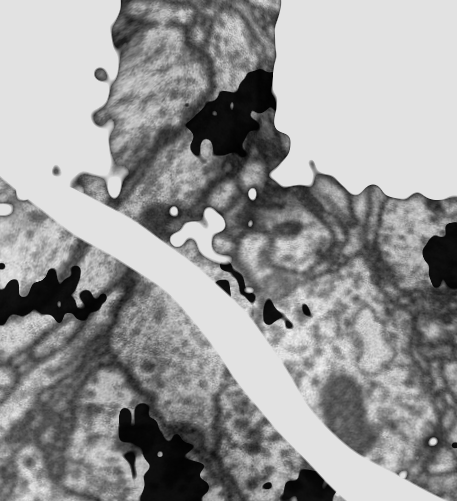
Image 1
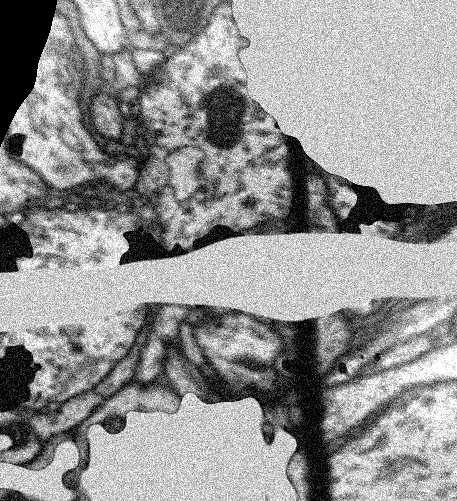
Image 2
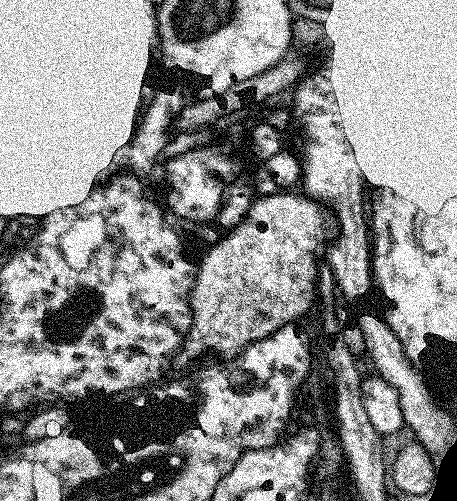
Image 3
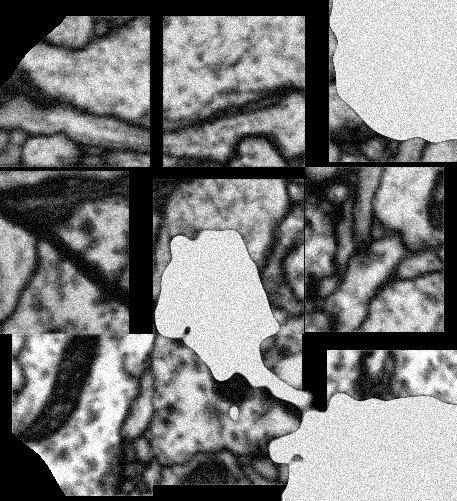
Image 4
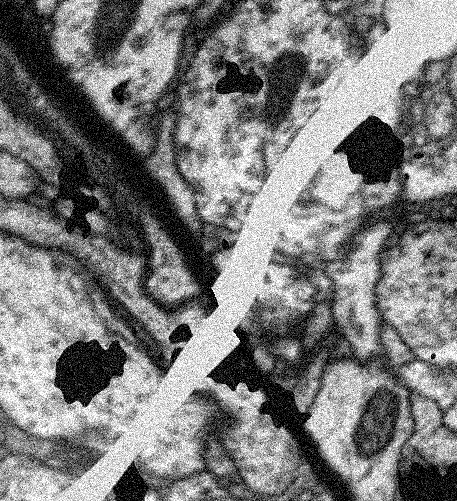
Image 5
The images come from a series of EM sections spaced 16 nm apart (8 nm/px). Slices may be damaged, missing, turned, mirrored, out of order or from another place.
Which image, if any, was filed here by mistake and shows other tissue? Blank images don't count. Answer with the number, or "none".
none

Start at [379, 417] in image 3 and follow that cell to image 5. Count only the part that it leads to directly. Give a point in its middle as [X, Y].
[13, 176]

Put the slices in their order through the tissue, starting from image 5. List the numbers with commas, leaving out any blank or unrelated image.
5, 4, 3, 2, 1

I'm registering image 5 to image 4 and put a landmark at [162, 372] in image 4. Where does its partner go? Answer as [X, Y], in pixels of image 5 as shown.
[231, 29]

